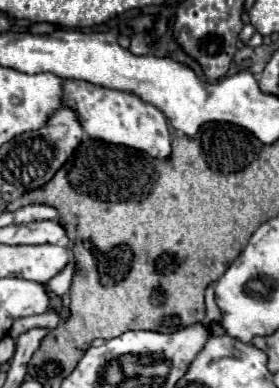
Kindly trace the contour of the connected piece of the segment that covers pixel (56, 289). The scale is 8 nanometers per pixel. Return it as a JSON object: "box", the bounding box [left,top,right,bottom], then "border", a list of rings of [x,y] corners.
{"box":[45,263,75,298],"border":[[[69,263],[55,278],[51,278],[45,288],[49,292],[53,292],[57,298],[65,298],[69,294],[69,288],[71,288],[71,280],[73,280],[73,273],[75,271],[75,263]]]}

